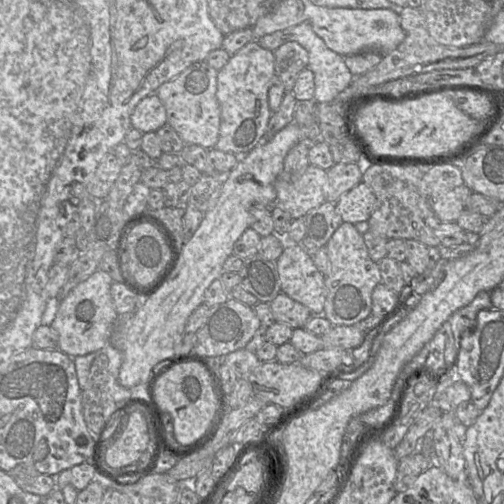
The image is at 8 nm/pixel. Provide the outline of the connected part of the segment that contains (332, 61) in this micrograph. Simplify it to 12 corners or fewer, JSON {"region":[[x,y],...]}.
{"region":[[309,22],[265,35],[272,52],[297,42],[314,73],[314,100],[335,101],[354,78]]}

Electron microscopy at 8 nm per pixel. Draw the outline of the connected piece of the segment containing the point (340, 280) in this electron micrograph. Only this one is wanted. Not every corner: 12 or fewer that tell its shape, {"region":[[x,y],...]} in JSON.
{"region":[[343,222],[325,247],[323,315],[333,326],[371,314],[381,283],[363,235]]}

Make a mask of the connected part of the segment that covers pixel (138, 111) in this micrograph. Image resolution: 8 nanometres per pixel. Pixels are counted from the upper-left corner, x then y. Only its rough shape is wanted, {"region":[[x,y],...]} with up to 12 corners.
{"region":[[155,93],[143,97],[130,117],[131,128],[156,132],[166,123]]}

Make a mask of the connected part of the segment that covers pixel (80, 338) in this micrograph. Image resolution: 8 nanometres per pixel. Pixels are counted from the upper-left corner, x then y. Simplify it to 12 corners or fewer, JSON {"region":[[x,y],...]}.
{"region":[[97,270],[59,302],[50,326],[60,351],[110,344],[119,318]]}

